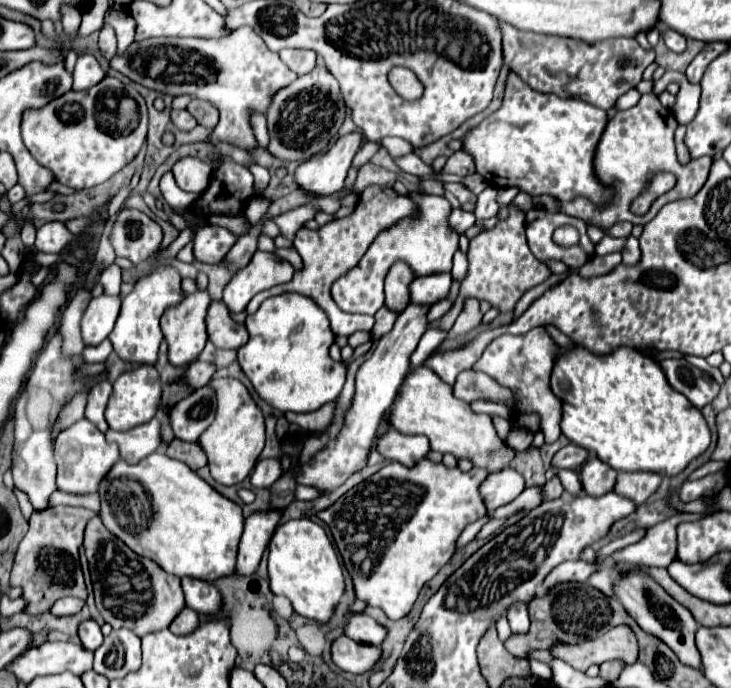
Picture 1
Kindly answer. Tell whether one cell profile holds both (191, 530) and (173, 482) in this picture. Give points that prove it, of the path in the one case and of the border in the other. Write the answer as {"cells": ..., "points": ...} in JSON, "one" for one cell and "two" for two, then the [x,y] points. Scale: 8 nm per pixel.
{"cells":"one","points":[[172,506]]}

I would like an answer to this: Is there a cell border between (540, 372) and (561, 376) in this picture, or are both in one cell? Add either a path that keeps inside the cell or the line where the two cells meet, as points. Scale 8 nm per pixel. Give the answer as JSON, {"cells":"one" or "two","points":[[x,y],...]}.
{"cells":"two","points":[[562,434],[560,427],[563,415],[562,401],[560,401],[560,398],[552,389],[551,376],[554,365],[564,350]]}

